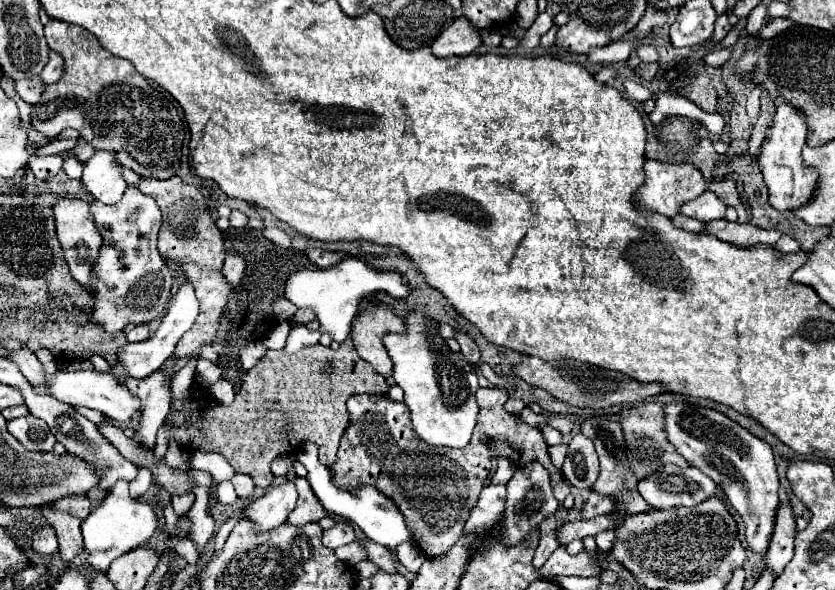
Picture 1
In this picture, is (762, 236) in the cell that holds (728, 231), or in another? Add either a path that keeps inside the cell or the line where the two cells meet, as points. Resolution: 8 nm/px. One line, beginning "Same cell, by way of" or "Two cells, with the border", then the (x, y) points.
Same cell, by way of (745, 233)

